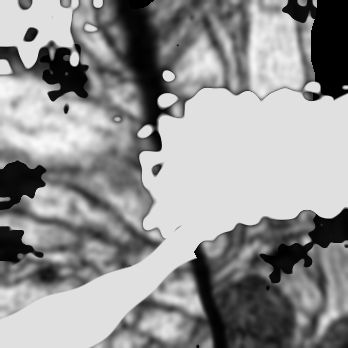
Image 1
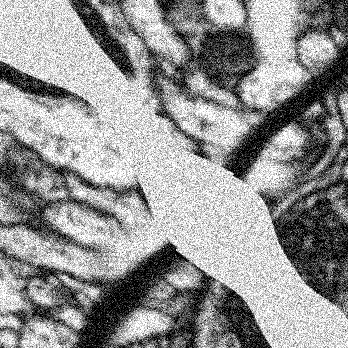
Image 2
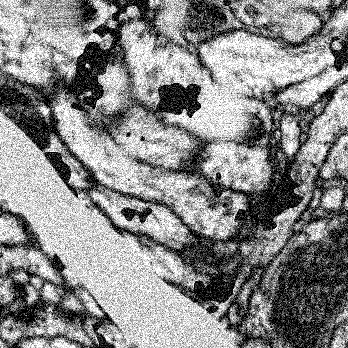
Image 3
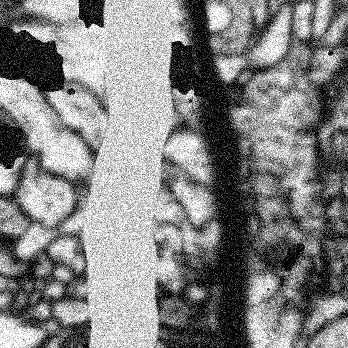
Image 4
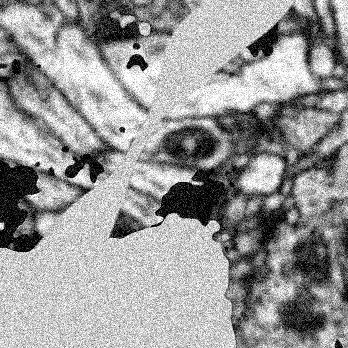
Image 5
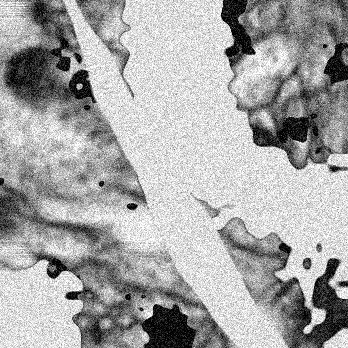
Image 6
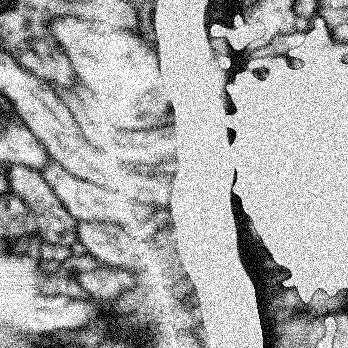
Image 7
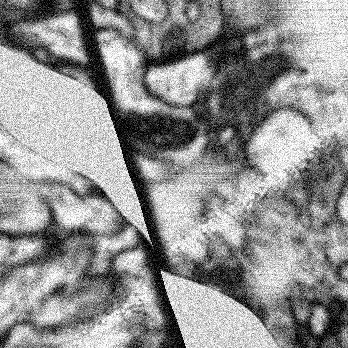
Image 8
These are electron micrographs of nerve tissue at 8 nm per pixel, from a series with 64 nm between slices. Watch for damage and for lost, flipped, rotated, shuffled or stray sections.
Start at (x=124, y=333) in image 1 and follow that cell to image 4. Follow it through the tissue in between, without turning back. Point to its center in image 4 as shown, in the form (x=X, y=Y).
(x=69, y=312)

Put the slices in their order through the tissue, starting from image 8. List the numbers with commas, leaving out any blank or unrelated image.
8, 4, 5, 7, 3, 6, 2, 1

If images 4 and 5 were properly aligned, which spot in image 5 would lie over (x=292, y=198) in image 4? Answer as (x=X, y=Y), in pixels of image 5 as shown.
(x=323, y=191)

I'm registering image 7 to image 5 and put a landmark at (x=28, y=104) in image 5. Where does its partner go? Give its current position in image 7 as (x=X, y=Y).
(x=58, y=90)

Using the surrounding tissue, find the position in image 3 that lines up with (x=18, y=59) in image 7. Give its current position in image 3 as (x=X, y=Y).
(x=70, y=72)

